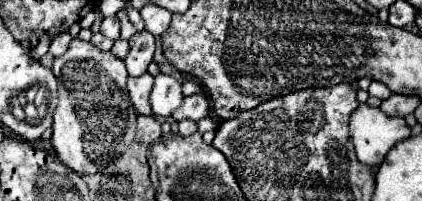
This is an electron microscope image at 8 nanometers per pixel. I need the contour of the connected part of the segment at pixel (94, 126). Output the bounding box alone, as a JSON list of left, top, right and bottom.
[52,38,136,176]

